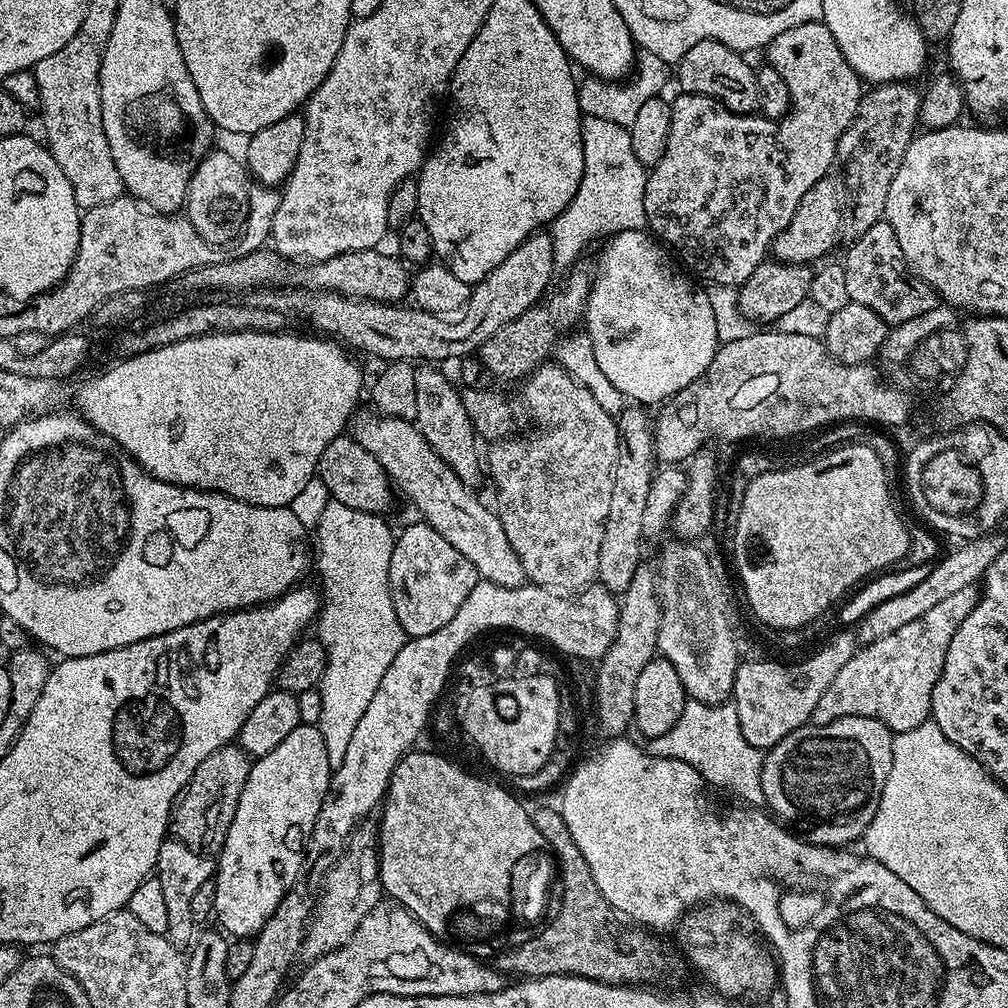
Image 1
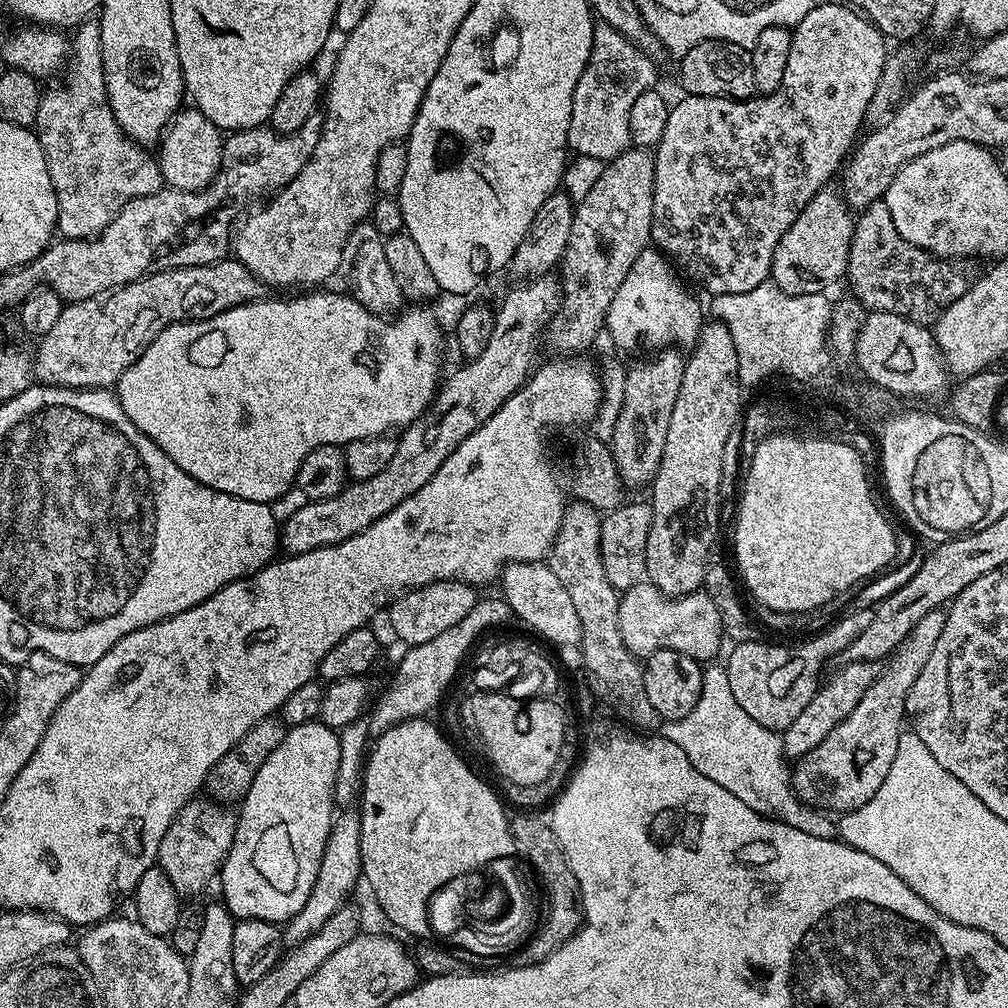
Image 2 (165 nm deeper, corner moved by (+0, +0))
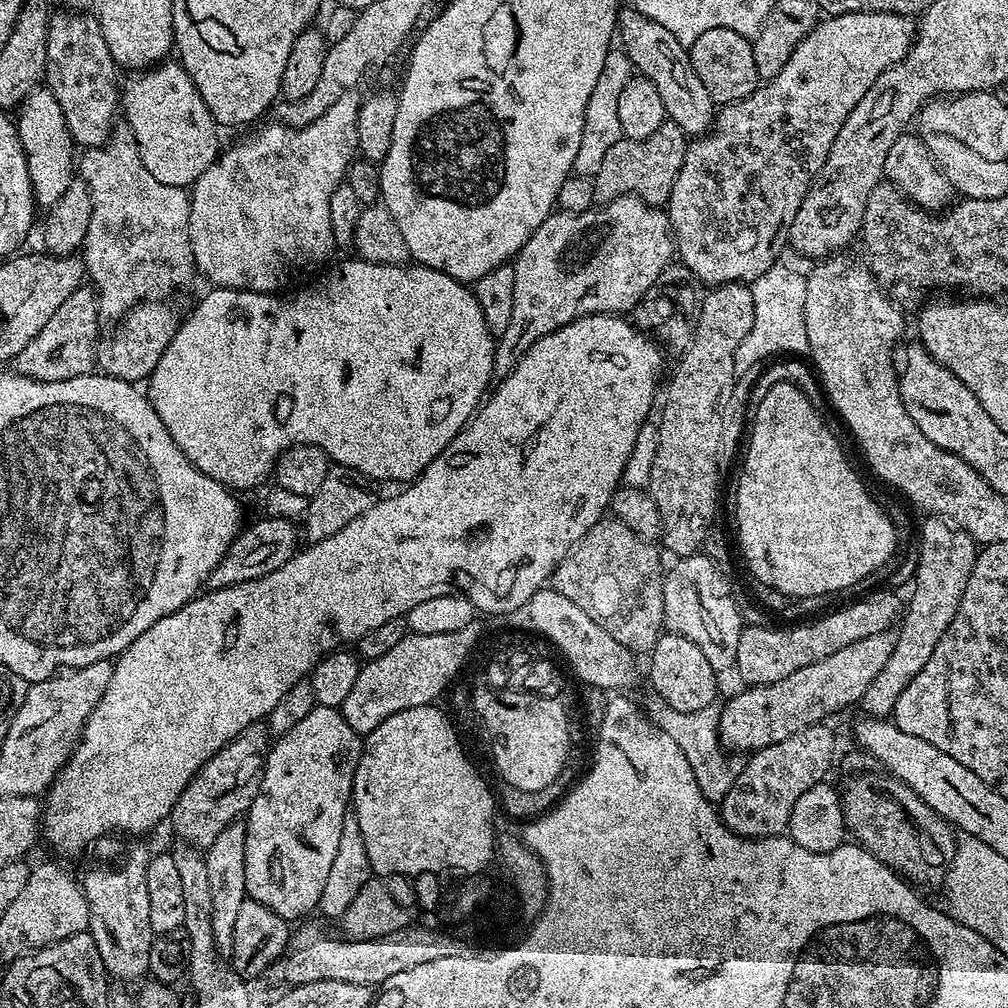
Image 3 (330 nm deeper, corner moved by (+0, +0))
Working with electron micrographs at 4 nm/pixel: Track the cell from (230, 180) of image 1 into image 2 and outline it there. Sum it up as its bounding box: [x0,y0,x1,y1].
[158,106,221,192]

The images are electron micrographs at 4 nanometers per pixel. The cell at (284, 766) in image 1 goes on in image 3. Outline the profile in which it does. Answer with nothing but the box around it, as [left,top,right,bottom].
[246,706,362,922]

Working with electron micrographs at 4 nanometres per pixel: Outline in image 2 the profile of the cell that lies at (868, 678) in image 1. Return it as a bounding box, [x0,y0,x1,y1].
[782,662,878,758]

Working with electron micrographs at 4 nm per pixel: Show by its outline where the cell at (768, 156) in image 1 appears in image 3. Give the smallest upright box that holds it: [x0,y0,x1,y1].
[666,12,917,285]

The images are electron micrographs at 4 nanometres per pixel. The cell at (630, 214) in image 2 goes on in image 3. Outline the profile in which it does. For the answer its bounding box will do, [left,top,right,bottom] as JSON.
[594,119,689,206]

